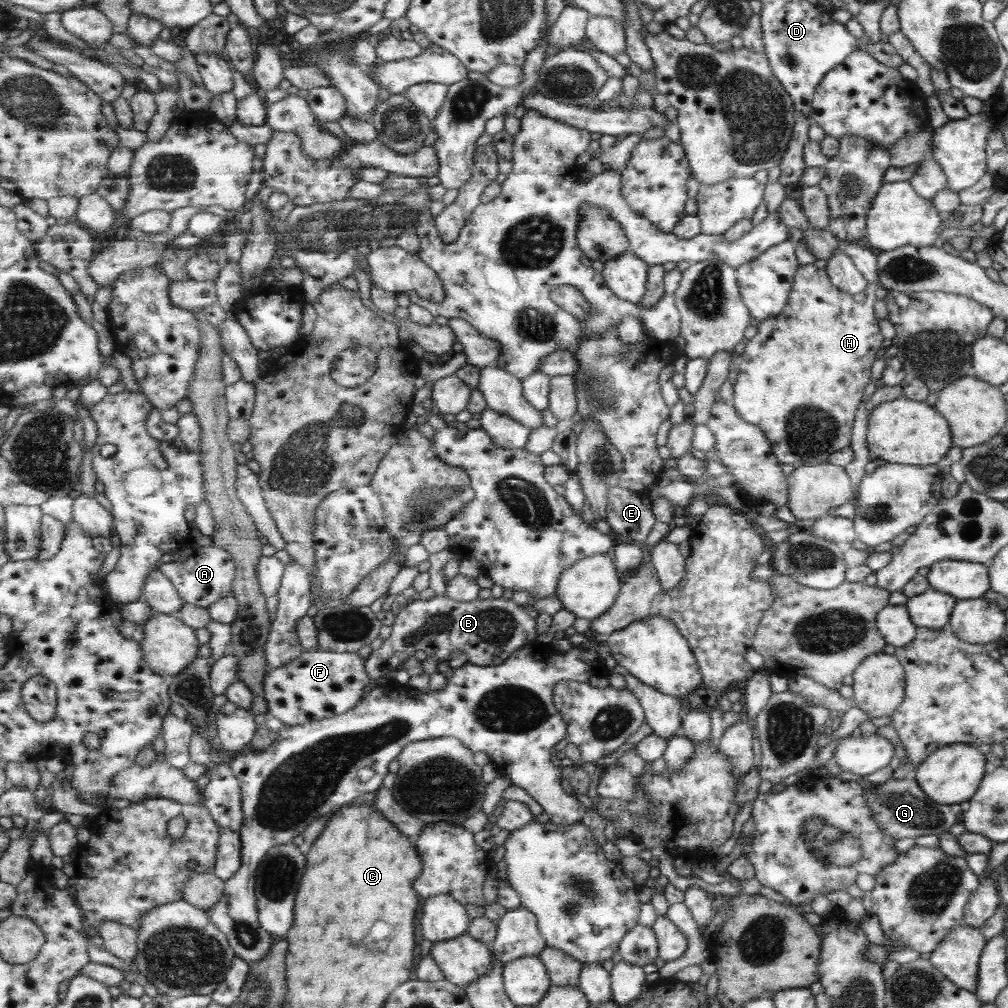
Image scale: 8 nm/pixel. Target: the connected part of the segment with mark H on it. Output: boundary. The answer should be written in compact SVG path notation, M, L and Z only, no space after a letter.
M813 264L799 265L795 276L793 276L786 306L783 306L783 310L779 314L776 314L776 316L771 316L767 320L757 322L755 324L757 334L750 340L744 340L738 349L739 354L736 369L739 372L737 372L735 382L732 385L733 400L731 400L731 407L743 419L743 422L759 427L759 430L770 444L772 455L779 464L792 464L795 467L821 464L825 462L831 453L849 445L853 414L858 404L865 399L863 390L867 386L867 383L870 382L869 369L871 368L871 363L882 351L880 345L883 338L879 333L878 320L875 320L875 316L873 316L873 304L877 301L885 301L885 290L879 284L871 284L869 286L869 296L865 298L865 302L859 304L853 300L851 294L837 290L835 286L832 286L825 271L817 270Z

